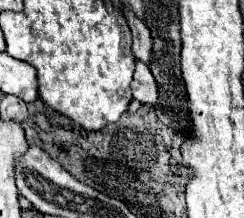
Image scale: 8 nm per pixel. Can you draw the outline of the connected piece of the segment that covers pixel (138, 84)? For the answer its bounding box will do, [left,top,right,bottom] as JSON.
[132,60,158,110]

